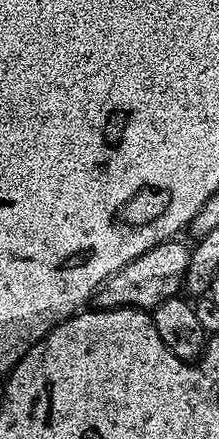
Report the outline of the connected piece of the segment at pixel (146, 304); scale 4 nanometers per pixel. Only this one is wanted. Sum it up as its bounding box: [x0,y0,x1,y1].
[96,237,190,309]

